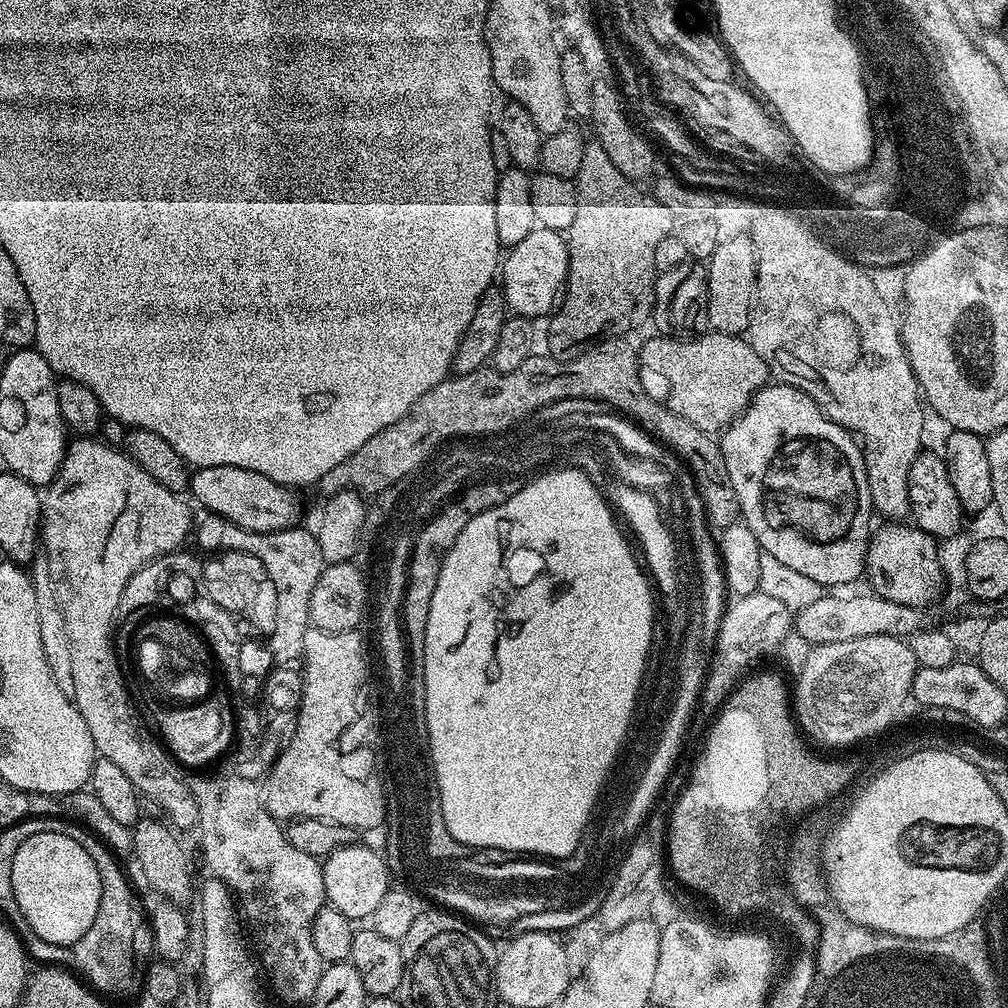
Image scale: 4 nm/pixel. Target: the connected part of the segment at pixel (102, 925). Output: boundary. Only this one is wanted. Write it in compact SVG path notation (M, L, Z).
M132 884L127 888L102 889L108 892L108 900L104 900L104 904L98 902L98 918L94 918L94 926L90 926L90 930L86 930L86 934L82 934L82 938L78 938L78 942L71 945L70 952L73 962L76 963L75 971L97 993L109 992L112 996L128 996L134 988L139 989L144 983L145 965L149 963L154 952L152 938L148 934L136 936L140 932L140 904L136 901L137 889Z

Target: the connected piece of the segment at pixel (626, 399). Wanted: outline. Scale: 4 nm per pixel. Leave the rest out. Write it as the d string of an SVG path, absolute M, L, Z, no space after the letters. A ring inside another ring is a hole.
M604 340L601 344L600 341L593 343L592 347L583 352L581 356L565 360L563 364L553 364L549 360L531 360L512 376L502 377L499 372L488 366L465 376L449 375L447 380L434 386L434 390L426 390L426 394L422 394L422 398L418 398L418 402L414 402L414 406L410 406L408 411L410 420L403 416L398 418L398 422L394 422L390 426L386 426L386 430L382 430L382 436L394 440L394 478L400 479L402 474L408 474L410 466L406 466L406 464L416 464L429 459L453 433L485 432L488 429L503 428L503 426L516 420L516 417L523 416L528 412L528 409L550 406L551 403L560 403L563 400L575 402L601 400L602 403L609 404L607 406L609 409L623 414L638 424L649 436L658 440L669 453L679 457L696 481L696 489L700 492L701 501L704 503L707 522L713 529L729 528L731 524L735 524L741 519L738 494L734 494L734 482L730 482L730 470L726 470L726 458L719 443L709 433L698 430L698 426L694 426L694 422L686 422L686 418L674 414L665 404L659 404L654 398L650 398L650 394L646 394L640 381L640 358L637 349L635 347L632 349L624 340ZM432 410L434 410L434 420L436 420L434 424L428 422L428 416L432 418ZM428 426L438 426L438 428L434 430L434 434L430 434Z

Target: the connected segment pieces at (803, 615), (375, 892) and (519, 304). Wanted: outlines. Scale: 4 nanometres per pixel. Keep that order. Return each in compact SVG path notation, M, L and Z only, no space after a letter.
M825 594L810 606L799 609L795 635L808 641L809 645L830 642L850 642L867 636L899 636L908 638L925 627L921 609L902 606L875 594L868 596L832 596Z
M363 842L348 844L344 848L334 850L329 856L323 857L324 895L327 903L342 914L346 914L353 922L367 921L390 889L390 871L385 857L367 848Z
M535 227L522 242L518 242L514 247L507 249L502 260L502 287L504 290L504 302L507 311L512 316L535 316L547 317L549 313L557 307L558 297L563 293L568 279L568 241L561 233L554 230L546 230L542 227Z

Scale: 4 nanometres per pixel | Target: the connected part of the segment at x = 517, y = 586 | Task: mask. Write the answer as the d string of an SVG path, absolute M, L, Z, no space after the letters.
M567 466L537 475L510 499L471 518L441 562L441 572L434 586L433 598L430 599L425 628L428 746L442 816L457 845L505 848L508 852L514 852L510 854L537 852L540 856L571 857L580 836L590 823L600 788L616 761L616 755L620 753L620 744L628 734L628 725L633 723L633 705L637 703L640 694L641 680L644 679L654 635L654 592L652 588L648 589L649 577L644 572L640 573L642 564L637 553L635 556L631 546L624 541L607 502L600 497L592 481L591 475Z

